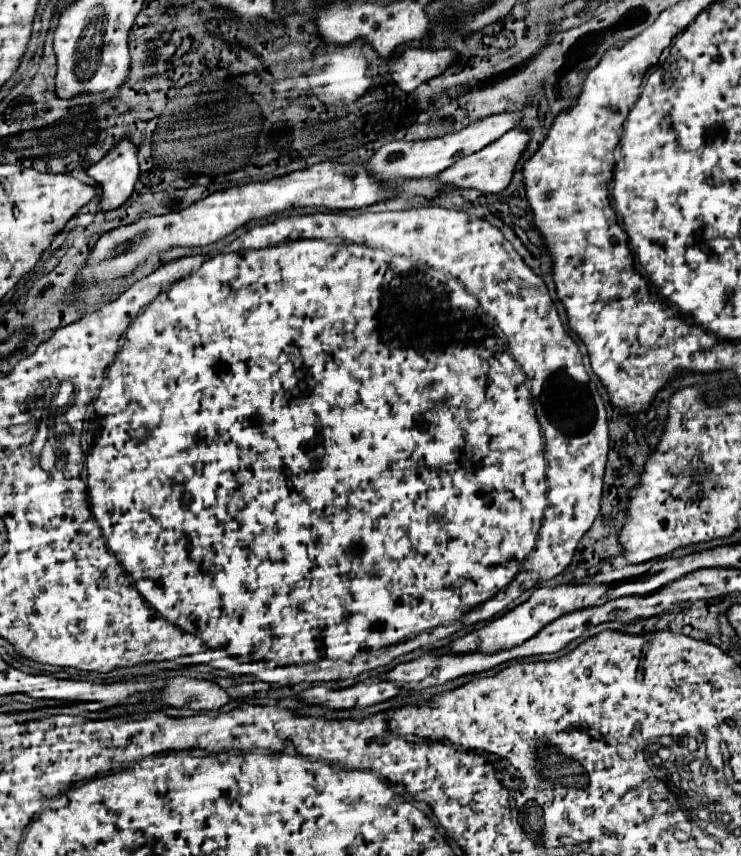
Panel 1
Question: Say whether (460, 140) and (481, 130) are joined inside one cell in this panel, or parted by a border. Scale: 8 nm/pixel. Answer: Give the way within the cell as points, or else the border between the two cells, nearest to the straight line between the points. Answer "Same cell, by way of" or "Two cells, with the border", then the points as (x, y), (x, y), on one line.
Same cell, by way of (470, 133)

